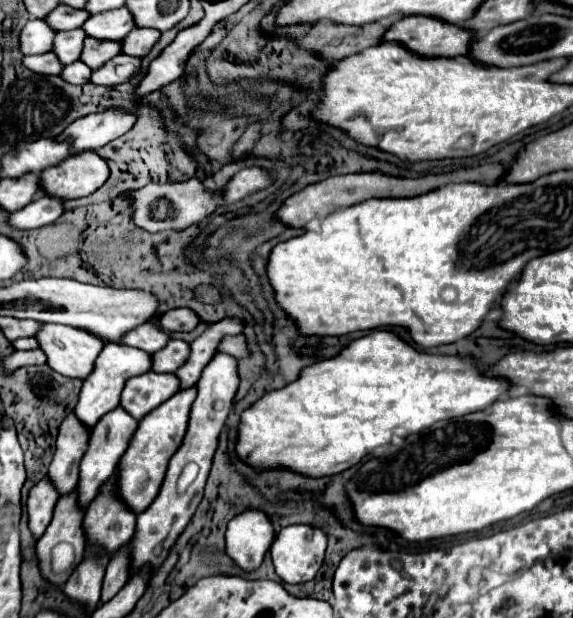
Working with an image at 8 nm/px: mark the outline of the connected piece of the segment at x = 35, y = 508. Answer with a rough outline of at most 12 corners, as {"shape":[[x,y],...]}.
{"shape":[[46,478],[30,490],[28,528],[38,540],[50,524],[56,490]]}

